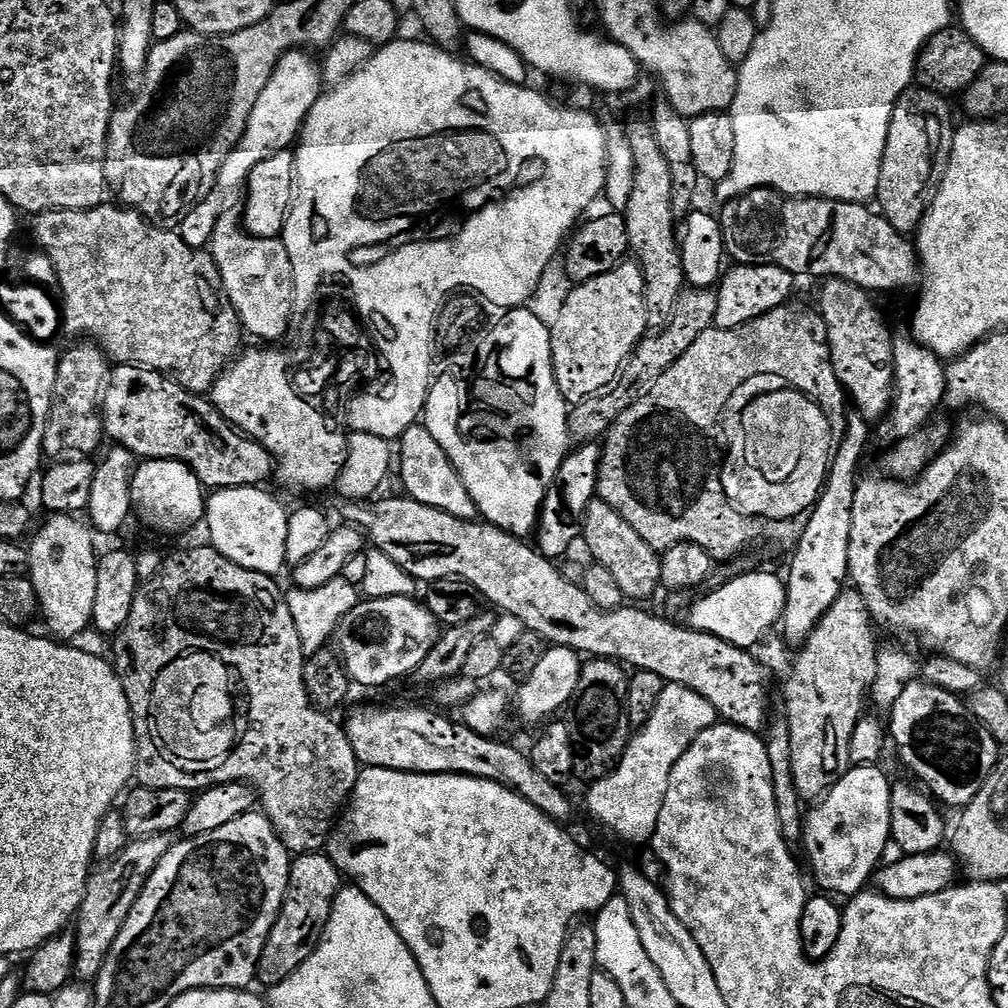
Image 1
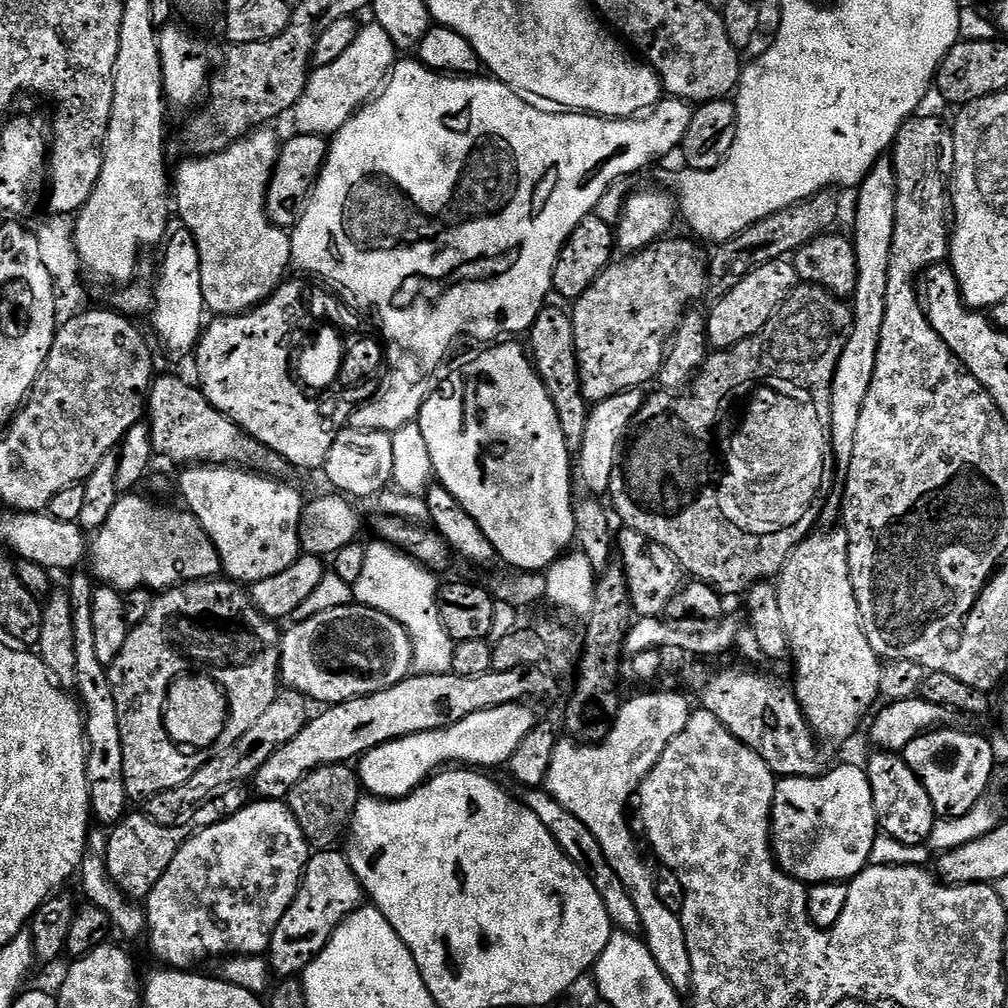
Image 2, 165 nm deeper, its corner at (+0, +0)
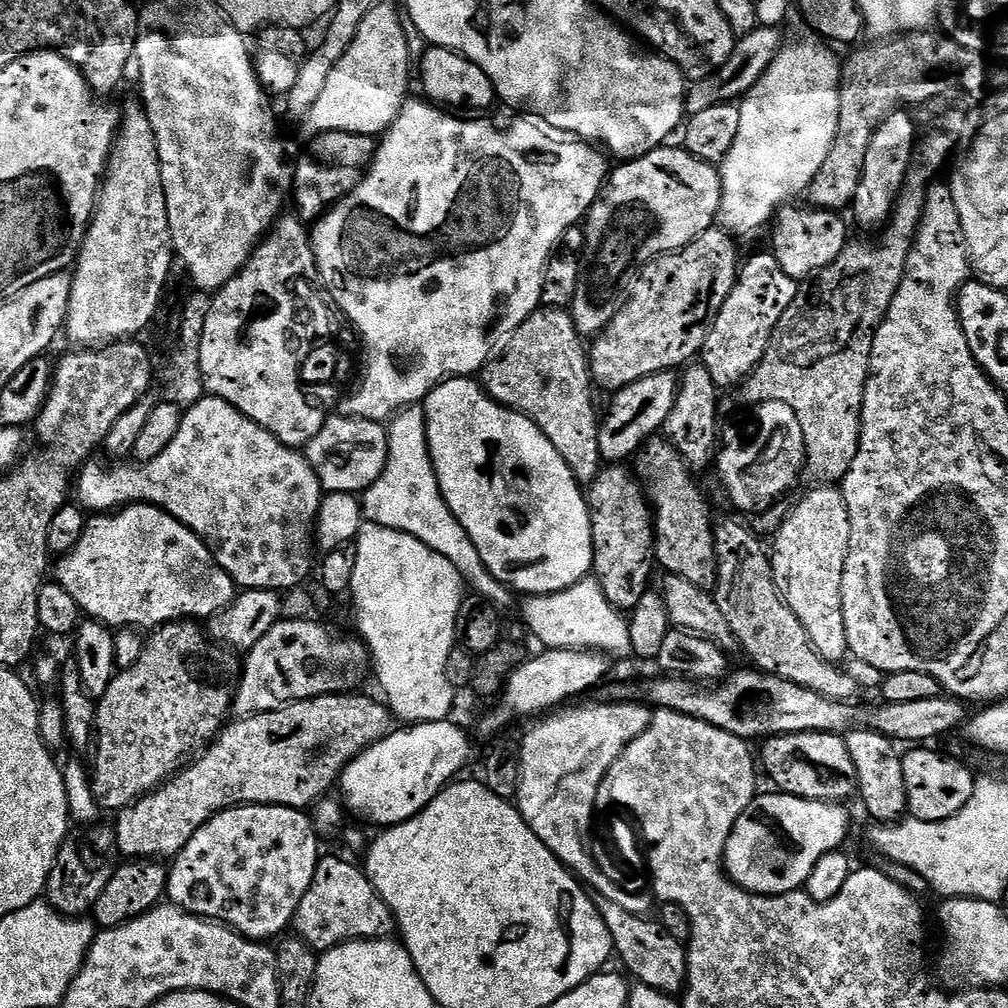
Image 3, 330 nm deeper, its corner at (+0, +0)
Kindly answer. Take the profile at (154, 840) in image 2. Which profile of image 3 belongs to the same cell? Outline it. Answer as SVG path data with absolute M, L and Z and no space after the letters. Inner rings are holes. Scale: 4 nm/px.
M364 694L316 696L312 700L296 700L273 712L233 719L220 729L219 736L195 757L194 762L177 772L169 783L149 792L129 808L119 809L117 816L120 817L114 823L119 855L124 858L174 858L211 816L241 804L280 804L283 808L301 810L315 805L320 797L333 791L332 787L337 787L344 768L359 752L384 740L393 731L394 716L387 703L360 695Z

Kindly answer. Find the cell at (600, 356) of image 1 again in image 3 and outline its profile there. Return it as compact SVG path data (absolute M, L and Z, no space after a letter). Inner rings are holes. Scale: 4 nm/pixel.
M713 226L685 248L666 252L641 267L630 285L628 301L625 304L623 301L616 308L613 320L591 341L590 367L593 381L599 387L601 384L604 388L619 390L630 382L638 382L638 378L646 378L655 372L679 369L703 353L706 338L714 326L714 318L718 310L722 310L722 302L730 298L730 290L734 290L736 277L742 267L742 255L736 249L736 240L733 233L723 227Z

